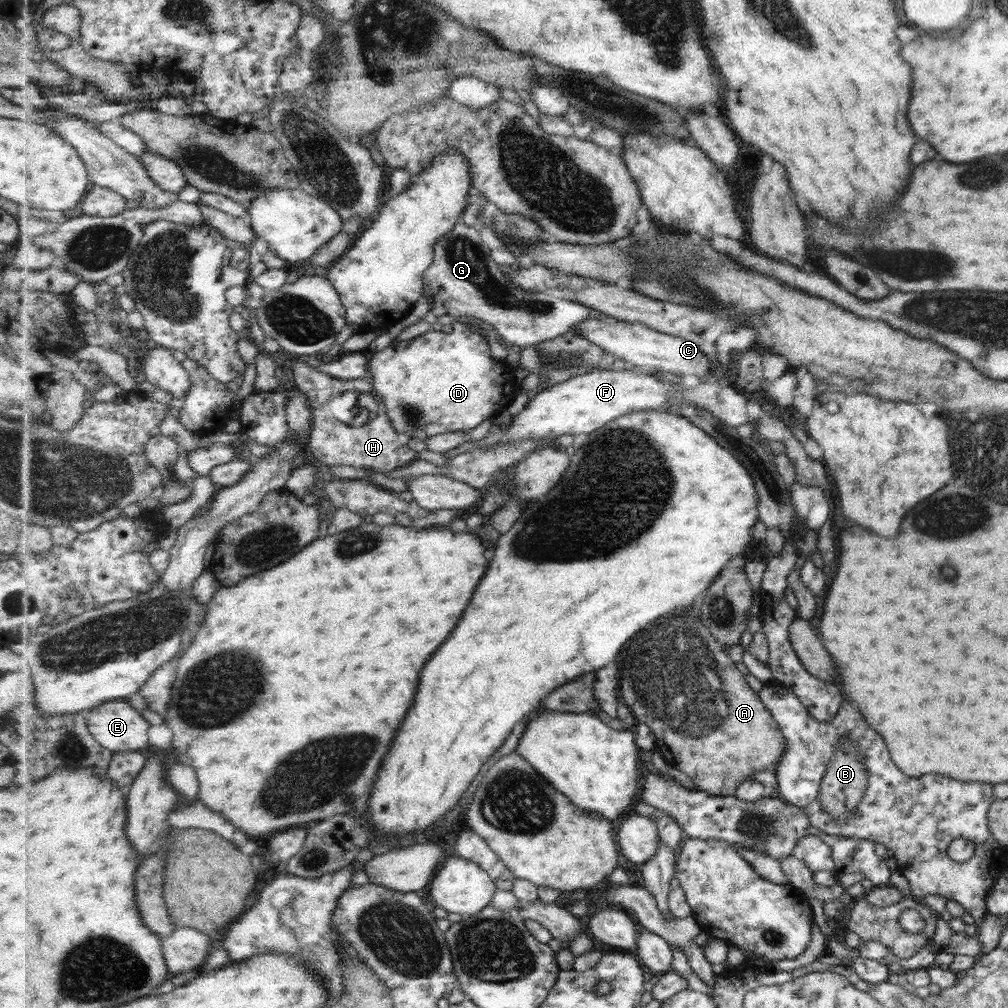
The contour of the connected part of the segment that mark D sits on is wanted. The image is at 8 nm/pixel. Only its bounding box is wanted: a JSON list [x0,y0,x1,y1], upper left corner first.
[370,318,519,438]

